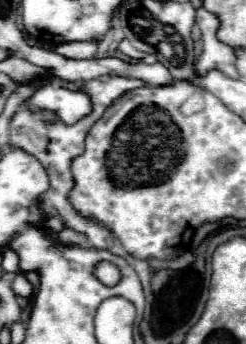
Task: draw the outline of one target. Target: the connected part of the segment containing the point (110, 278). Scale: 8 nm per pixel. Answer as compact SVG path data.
M103 262L103 264L99 264L99 268L95 270L95 276L103 282L103 284L107 284L107 286L113 286L113 284L117 284L119 282L119 270L113 266L113 264L109 264L109 262Z

